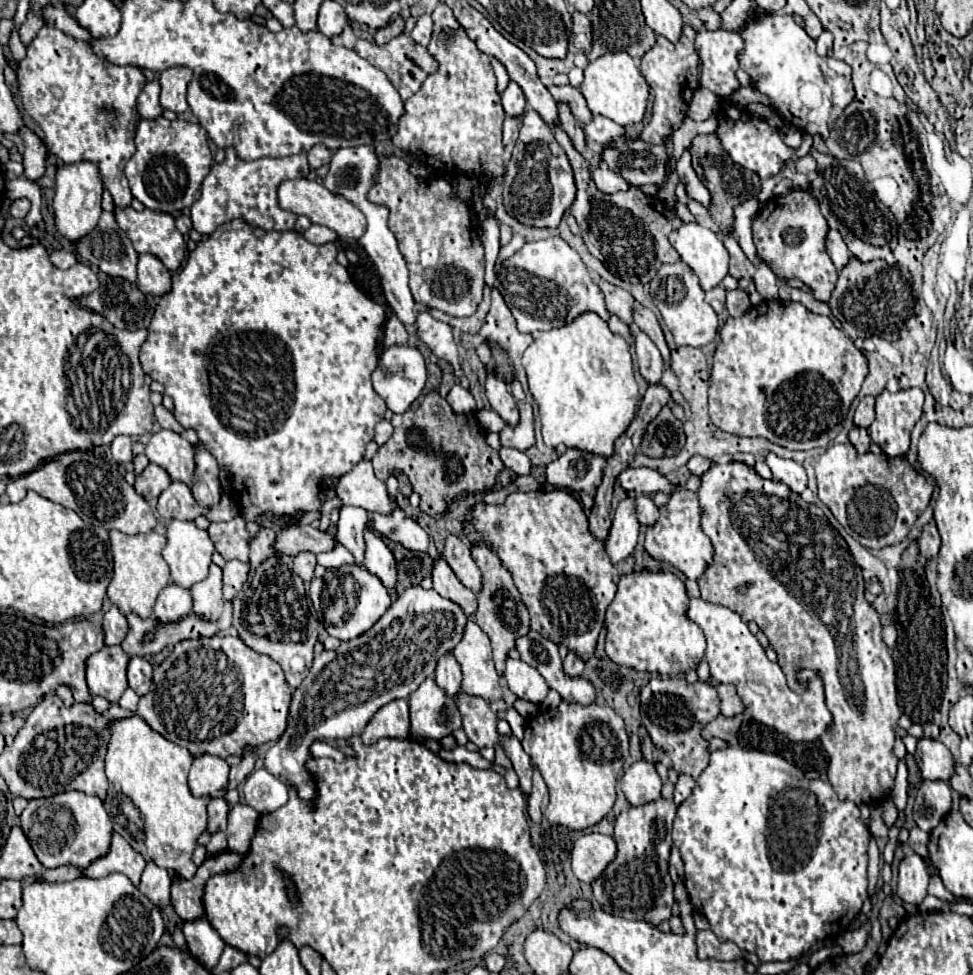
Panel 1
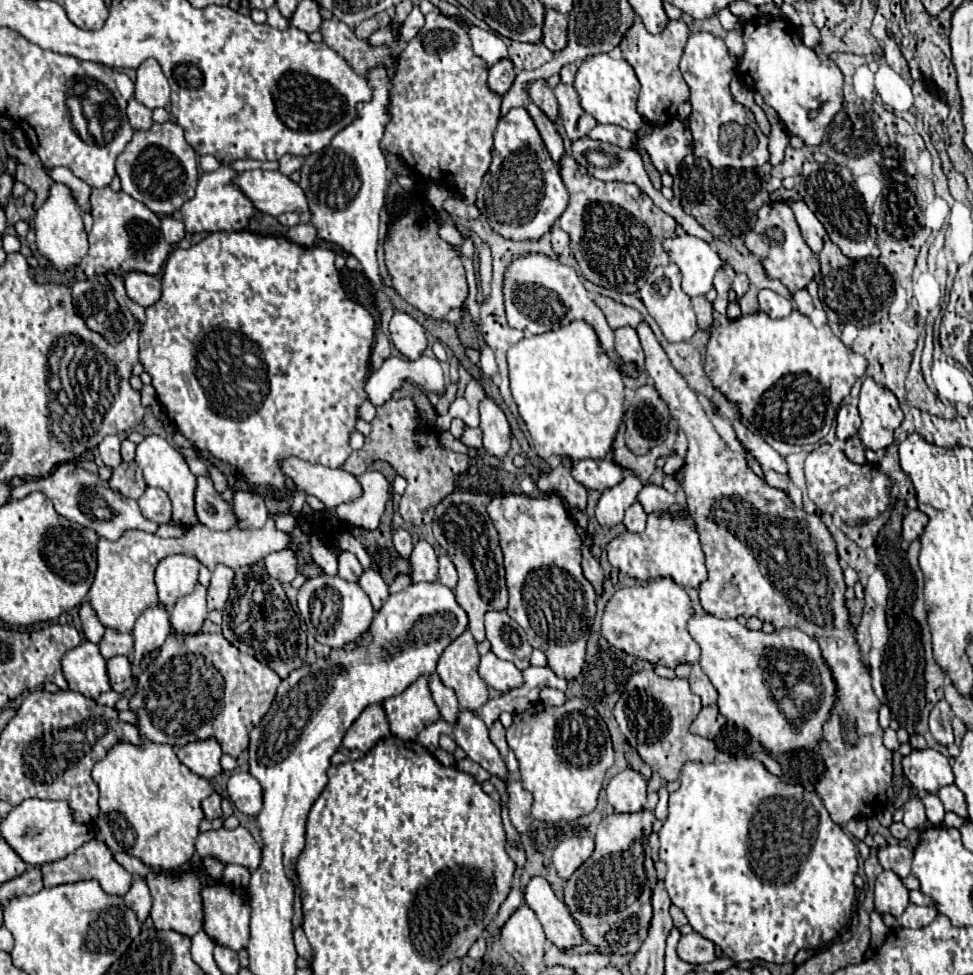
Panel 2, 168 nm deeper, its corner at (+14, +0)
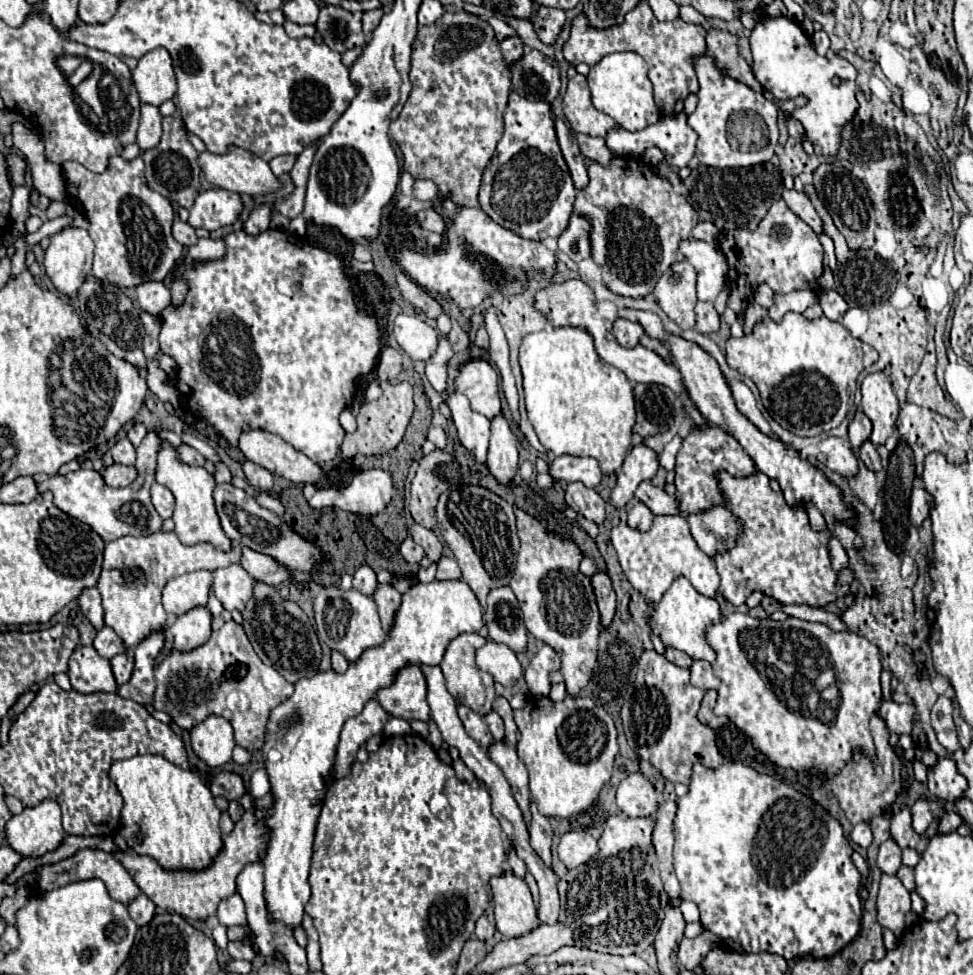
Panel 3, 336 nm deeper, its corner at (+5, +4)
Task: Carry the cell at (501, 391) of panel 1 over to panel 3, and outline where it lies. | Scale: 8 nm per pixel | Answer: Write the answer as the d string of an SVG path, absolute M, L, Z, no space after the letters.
M503 415L491 421L491 443L487 455L487 469L501 485L511 485L517 473L517 437Z

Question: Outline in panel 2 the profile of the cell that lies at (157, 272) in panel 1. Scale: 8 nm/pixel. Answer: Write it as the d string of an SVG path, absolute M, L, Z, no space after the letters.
M132 271L124 275L124 281L128 297L142 307L148 307L160 299L160 281L154 275Z

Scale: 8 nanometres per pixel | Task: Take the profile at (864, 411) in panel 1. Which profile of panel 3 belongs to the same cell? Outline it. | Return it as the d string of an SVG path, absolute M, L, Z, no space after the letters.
M857 409L855 417L853 417L851 425L849 425L851 447L857 451L863 445L863 441L867 441L869 437L871 437L871 421L869 421L869 417L861 409Z

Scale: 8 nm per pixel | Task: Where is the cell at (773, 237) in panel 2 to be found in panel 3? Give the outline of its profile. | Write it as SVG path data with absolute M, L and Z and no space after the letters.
M783 199L775 201L763 221L757 225L755 231L735 229L727 231L719 239L721 251L735 255L733 265L729 263L729 299L727 307L731 307L739 319L743 319L747 305L753 299L753 291L757 285L767 283L775 293L791 293L797 289L811 289L819 293L819 277L823 275L823 247L809 229L805 221L801 221Z

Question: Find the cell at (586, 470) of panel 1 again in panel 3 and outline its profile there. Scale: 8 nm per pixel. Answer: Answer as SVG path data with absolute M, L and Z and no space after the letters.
M569 483L565 489L565 501L585 519L601 525L605 521L605 501L599 497L595 489L589 489L581 483Z

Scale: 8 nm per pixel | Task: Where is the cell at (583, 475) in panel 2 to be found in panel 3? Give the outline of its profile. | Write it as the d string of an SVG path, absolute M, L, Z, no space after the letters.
M563 455L563 457L555 457L551 463L547 463L547 467L549 467L549 475L555 481L563 481L563 483L581 481L585 487L597 487L603 479L599 463L589 457L581 459L581 457Z

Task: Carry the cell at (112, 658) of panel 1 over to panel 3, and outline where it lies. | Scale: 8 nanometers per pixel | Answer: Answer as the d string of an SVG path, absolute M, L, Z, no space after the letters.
M77 647L69 661L69 679L79 693L117 691L117 683L107 659L103 659L93 647Z

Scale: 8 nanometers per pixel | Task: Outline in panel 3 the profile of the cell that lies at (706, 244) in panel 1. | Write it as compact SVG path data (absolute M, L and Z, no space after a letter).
M681 241L679 251L697 271L699 301L713 301L725 287L727 261L715 243L707 241Z

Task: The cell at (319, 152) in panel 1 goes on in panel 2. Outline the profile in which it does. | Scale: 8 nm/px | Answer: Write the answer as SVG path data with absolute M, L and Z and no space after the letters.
M284 155L284 157L280 159L280 171L282 171L284 175L290 175L290 173L298 171L300 167L302 167L302 159L298 159L296 155Z

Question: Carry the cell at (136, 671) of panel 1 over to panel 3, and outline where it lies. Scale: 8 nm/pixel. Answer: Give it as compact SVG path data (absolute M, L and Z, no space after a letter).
M127 651L127 653L119 653L117 657L113 657L111 669L113 669L117 685L127 683L131 679L131 673L133 673L133 653Z

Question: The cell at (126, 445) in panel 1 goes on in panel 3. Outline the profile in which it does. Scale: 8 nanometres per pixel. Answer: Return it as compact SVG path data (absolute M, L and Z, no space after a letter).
M129 439L117 441L109 451L111 451L115 463L121 463L121 465L135 465L135 447L131 445Z

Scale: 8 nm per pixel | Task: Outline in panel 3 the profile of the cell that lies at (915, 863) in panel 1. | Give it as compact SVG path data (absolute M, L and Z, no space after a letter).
M883 875L877 895L877 921L899 939L905 929L905 915L911 911L909 891L895 875Z

